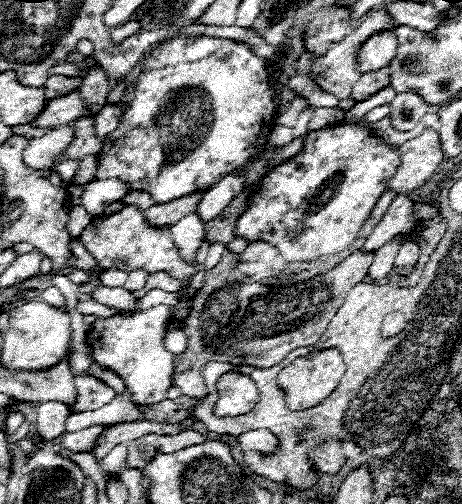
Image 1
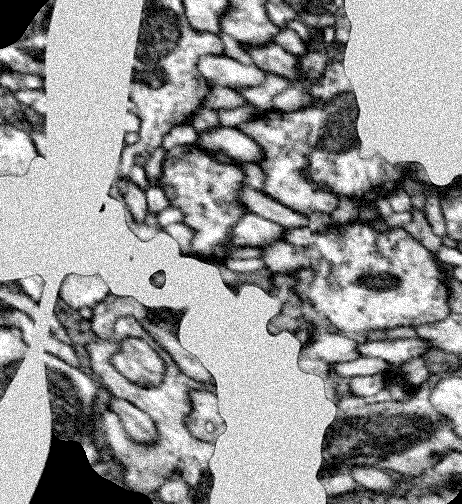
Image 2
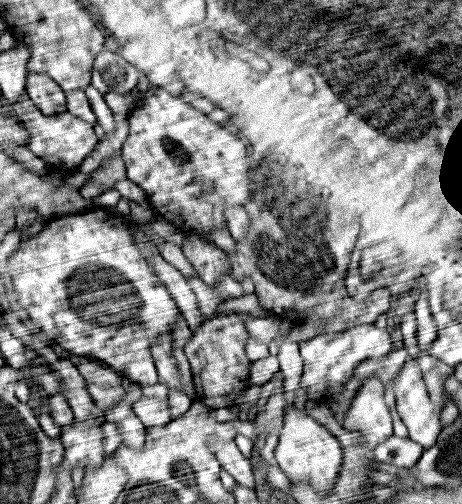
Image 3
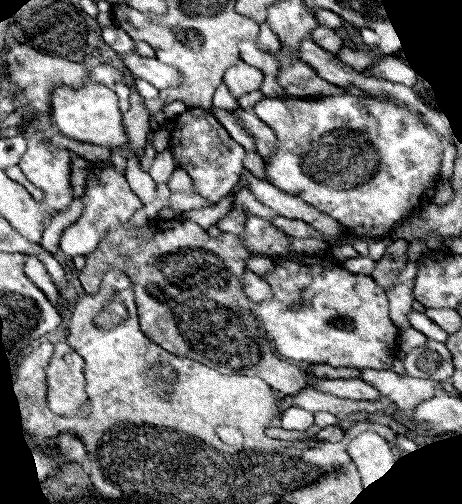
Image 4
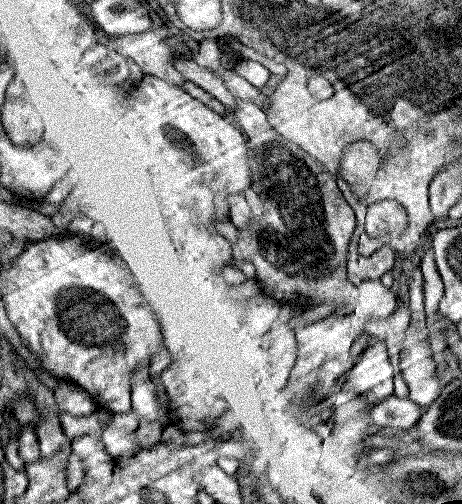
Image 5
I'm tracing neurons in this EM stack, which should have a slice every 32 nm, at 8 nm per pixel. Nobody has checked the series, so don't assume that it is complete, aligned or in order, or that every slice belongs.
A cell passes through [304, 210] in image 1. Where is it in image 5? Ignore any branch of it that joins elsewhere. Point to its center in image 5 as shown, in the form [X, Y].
[195, 157]

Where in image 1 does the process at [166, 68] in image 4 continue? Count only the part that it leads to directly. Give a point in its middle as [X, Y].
[27, 265]

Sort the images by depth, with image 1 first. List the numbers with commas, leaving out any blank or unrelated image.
1, 2, 5, 3, 4

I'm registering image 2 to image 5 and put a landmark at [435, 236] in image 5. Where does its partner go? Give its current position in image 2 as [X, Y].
[94, 384]

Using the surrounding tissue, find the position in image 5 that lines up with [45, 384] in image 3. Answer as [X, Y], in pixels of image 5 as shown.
[17, 411]

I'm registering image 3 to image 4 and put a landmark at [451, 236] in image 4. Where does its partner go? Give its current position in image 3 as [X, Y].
[37, 177]

